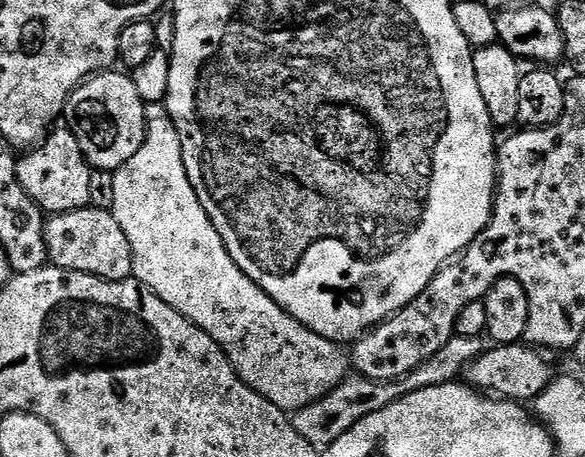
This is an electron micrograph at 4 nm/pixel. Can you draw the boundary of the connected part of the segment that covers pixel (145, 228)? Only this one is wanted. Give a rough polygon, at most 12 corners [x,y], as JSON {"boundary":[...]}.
{"boundary":[[147,106],[111,215],[133,276],[294,412],[349,374],[229,256]]}

